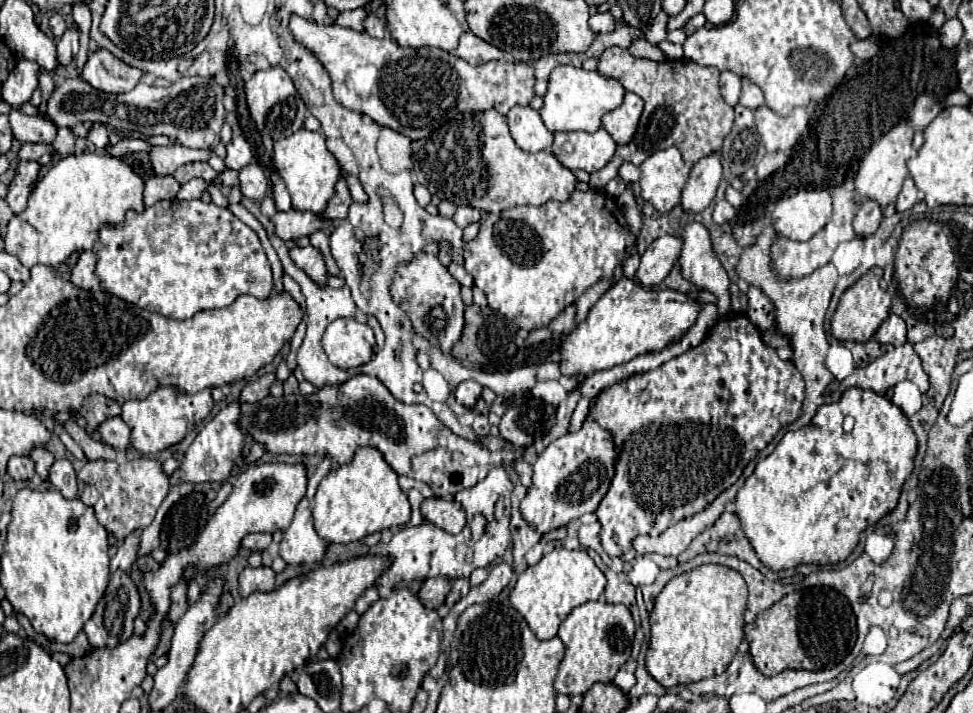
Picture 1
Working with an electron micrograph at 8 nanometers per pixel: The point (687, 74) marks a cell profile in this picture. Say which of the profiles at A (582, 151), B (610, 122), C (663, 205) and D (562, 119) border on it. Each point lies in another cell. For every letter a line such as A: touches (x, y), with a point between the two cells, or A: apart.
A: touches (607, 162)
B: touches (639, 118)
C: touches (664, 149)
D: touches (614, 78)

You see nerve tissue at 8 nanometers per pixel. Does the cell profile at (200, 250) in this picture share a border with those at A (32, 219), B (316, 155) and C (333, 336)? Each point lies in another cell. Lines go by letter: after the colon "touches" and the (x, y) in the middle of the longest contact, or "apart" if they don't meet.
A: touches (116, 223)
B: apart
C: apart

